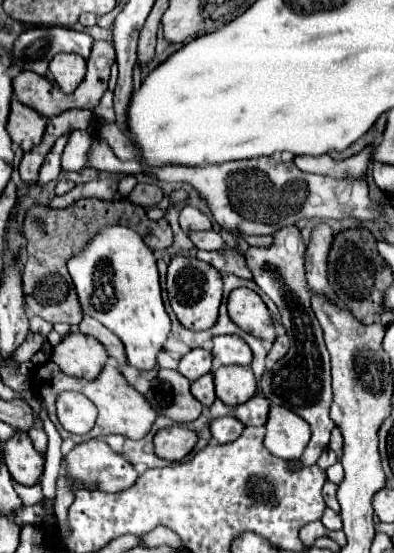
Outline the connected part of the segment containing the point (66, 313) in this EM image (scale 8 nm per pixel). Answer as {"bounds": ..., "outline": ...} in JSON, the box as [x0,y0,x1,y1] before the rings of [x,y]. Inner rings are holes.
{"bounds":[23,199,173,323],"outline":[[[79,199],[67,209],[53,209],[49,205],[33,205],[25,213],[23,235],[27,239],[27,263],[23,267],[23,295],[31,315],[39,315],[49,323],[79,323],[81,309],[77,303],[75,287],[67,271],[67,259],[85,247],[87,239],[93,237],[103,225],[125,225],[135,229],[153,251],[163,251],[173,243],[171,227],[165,219],[151,221],[141,205],[131,205],[129,199],[101,201],[101,199]],[[45,225],[45,233],[41,233]]]}

